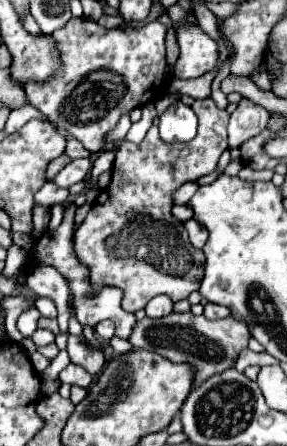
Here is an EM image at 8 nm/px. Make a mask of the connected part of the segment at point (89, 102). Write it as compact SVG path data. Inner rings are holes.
M71 18L63 28L53 32L57 48L63 58L61 74L47 80L47 84L27 84L27 100L39 108L53 124L75 136L89 152L103 150L105 134L117 124L121 114L131 112L157 98L157 92L165 86L165 26L159 22L149 22L141 28L131 28L127 24L107 30L101 24L87 18Z

